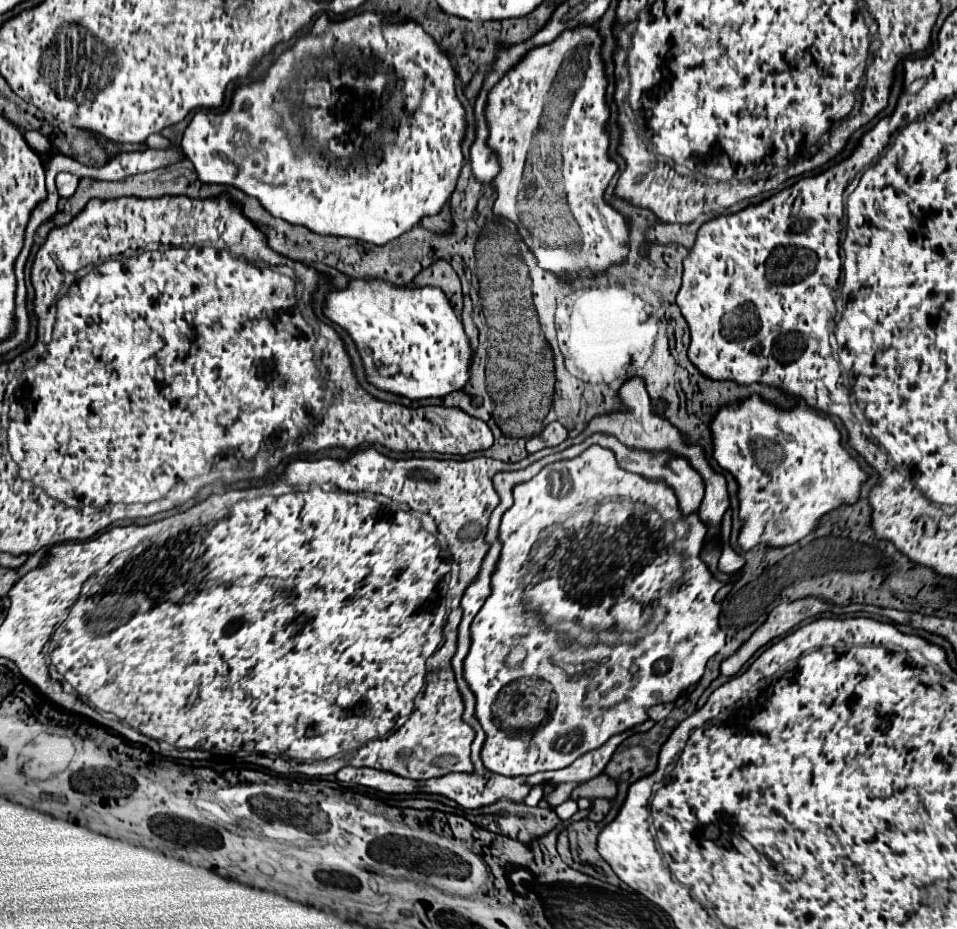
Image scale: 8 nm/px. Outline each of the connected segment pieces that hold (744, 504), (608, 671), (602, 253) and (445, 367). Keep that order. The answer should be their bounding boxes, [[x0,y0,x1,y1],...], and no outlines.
[[711,395,867,551],[463,445,741,777],[485,25,631,283],[325,279,471,399]]

